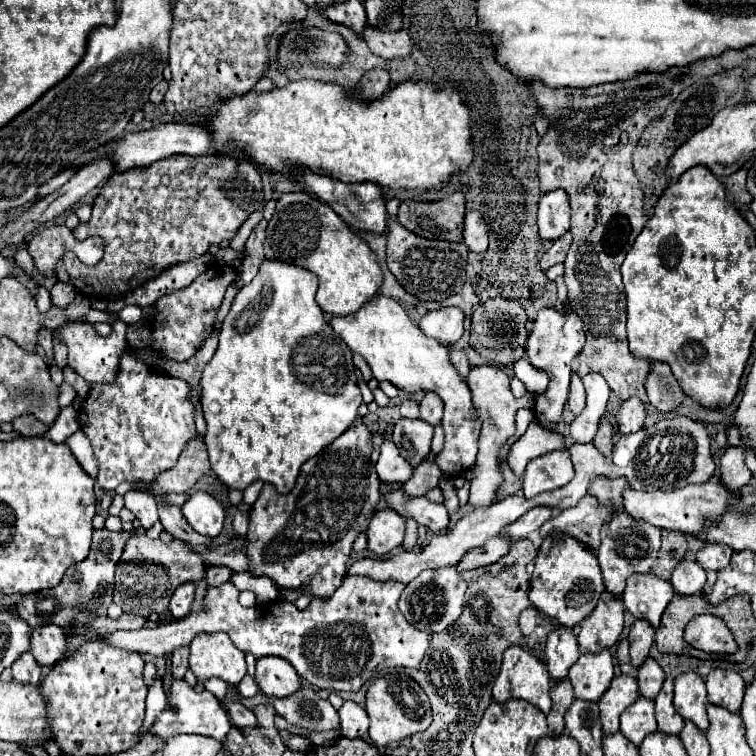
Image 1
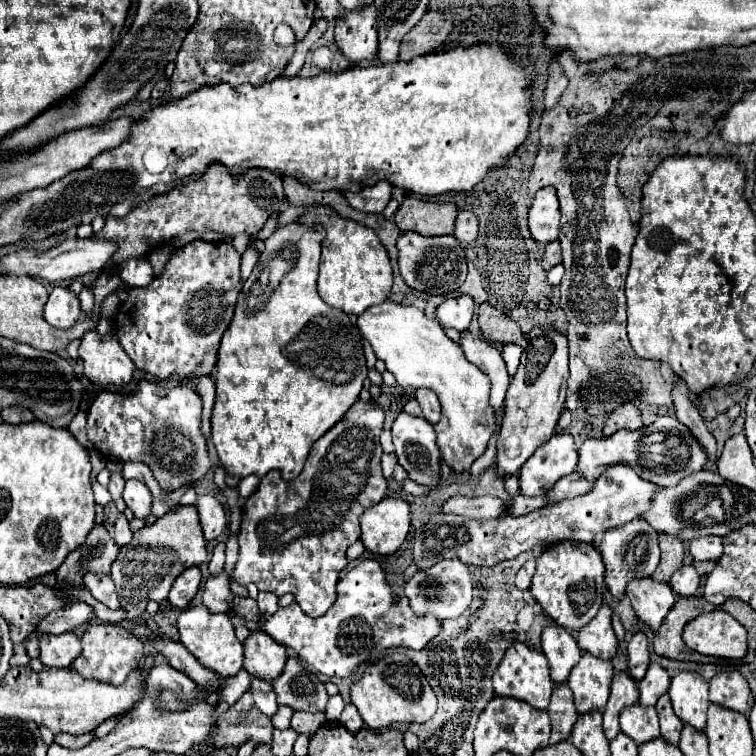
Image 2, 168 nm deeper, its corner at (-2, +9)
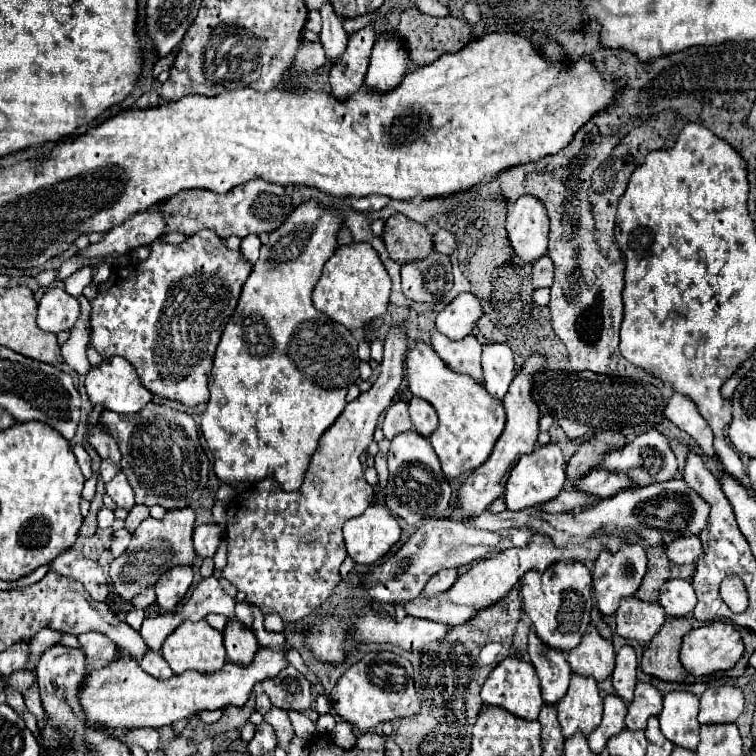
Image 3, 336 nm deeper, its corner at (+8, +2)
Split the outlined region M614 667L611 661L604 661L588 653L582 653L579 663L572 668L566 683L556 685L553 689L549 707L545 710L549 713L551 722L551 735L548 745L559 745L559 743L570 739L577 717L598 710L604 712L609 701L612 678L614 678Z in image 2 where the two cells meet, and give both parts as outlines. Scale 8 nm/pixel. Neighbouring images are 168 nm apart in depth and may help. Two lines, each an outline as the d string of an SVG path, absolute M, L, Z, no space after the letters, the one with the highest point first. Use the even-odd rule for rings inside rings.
M582 653L579 663L572 668L566 680L579 715L591 713L593 710L604 712L614 678L613 669L611 661Z
M568 684L556 685L550 698L549 707L545 711L549 713L552 729L548 745L559 745L570 739L579 713L574 706Z

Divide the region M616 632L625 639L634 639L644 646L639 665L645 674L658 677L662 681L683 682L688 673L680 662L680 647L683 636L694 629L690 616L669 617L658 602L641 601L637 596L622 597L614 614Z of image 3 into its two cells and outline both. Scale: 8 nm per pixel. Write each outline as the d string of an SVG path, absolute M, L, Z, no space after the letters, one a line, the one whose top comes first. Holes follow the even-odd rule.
M637 596L622 597L614 616L618 635L634 639L641 646L647 646L666 621L661 604L641 601Z
M666 616L661 630L644 646L639 663L642 671L662 681L683 682L688 673L680 662L680 647L683 636L691 629L694 628L690 616Z

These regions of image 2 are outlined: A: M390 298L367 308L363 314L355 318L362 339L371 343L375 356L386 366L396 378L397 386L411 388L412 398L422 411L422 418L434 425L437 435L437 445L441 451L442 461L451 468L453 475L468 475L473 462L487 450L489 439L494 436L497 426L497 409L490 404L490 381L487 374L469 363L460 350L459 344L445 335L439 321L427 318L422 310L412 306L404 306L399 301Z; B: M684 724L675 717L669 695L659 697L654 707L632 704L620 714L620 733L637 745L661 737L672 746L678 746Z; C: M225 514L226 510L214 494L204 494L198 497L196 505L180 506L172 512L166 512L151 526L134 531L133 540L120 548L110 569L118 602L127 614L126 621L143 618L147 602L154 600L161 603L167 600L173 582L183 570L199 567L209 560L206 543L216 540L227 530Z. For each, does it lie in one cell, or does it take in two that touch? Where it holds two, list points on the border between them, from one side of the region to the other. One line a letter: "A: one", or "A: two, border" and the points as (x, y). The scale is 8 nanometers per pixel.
A: two, border (412, 390), (416, 388), (429, 388), (437, 396), (441, 409), (440, 417), (434, 425)
B: two, border (654, 706), (658, 721), (660, 736)
C: two, border (196, 505), (199, 526), (206, 542)

